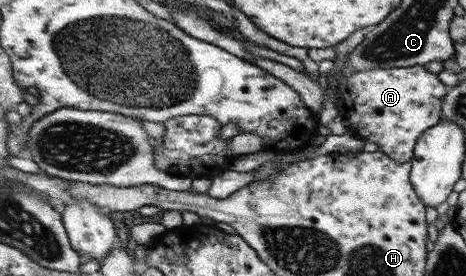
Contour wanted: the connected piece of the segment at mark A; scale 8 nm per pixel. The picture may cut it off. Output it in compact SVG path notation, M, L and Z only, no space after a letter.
M425 66L393 67L390 69L373 69L350 74L346 85L337 88L335 105L339 116L350 122L352 135L372 141L392 160L398 163L412 162L416 145L426 130L432 129L442 119L442 104L446 97L446 86L438 74L429 73Z

